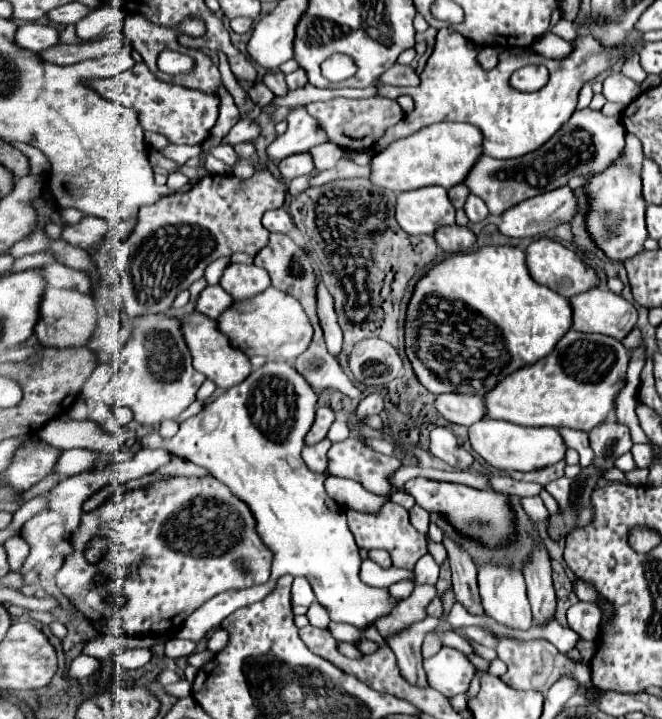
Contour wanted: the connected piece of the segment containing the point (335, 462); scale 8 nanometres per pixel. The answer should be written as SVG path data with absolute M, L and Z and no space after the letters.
M345 439L341 443L333 443L329 449L329 467L327 467L327 475L335 475L335 477L345 477L345 479L353 479L359 481L367 491L375 493L375 495L385 495L389 497L395 489L395 485L391 483L391 475L401 467L401 461L395 455L383 455L377 453L373 449L369 449L367 445L363 445L361 439Z

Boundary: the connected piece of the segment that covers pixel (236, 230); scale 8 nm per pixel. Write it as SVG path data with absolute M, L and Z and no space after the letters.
M263 169L255 171L249 179L209 175L187 191L177 191L153 205L141 207L133 233L113 249L125 313L135 319L145 313L167 311L181 291L203 277L211 261L237 251L255 255L263 249L269 233L261 225L261 217L265 211L283 205L285 191L287 185Z

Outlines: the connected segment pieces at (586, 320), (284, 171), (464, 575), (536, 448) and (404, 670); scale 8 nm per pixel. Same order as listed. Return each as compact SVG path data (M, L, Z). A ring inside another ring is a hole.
M593 287L569 299L573 309L571 329L581 333L603 333L623 339L637 323L635 307L609 289Z
M307 151L307 153L295 153L295 155L289 155L285 157L281 163L279 163L279 171L285 179L295 179L299 175L307 175L315 169L315 163L313 163L313 155Z
M443 539L443 545L449 553L449 563L453 571L453 593L455 601L461 603L473 615L485 615L479 599L479 585L477 585L477 567L473 565L467 551L455 545L451 539Z
M481 419L469 427L469 443L489 465L501 471L535 471L555 465L565 457L565 443L557 429L551 427L519 427L507 421Z
M429 617L425 621L415 623L415 627L409 627L407 631L401 631L399 635L387 639L391 651L397 657L397 667L401 671L403 679L413 687L421 687L421 689L429 687L429 681L427 681L423 665L421 665L421 661L423 661L421 643L423 643L423 637L439 625L439 621L441 619L437 619L437 617Z

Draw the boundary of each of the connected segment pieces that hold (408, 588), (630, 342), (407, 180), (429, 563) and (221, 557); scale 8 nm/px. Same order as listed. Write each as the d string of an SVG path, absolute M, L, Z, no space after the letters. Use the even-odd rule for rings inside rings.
M403 580L391 586L397 586L397 587L389 587L391 595L393 595L393 597L401 597L401 599L405 599L405 597L407 597L407 595L409 595L409 593L413 591L413 583L411 583L410 580Z
M635 327L625 339L623 339L623 345L627 347L627 351L631 353L633 349L637 349L637 347L641 347L641 331L639 331L639 327Z
M435 123L399 139L377 153L369 167L369 181L381 189L411 191L425 185L441 185L445 189L463 183L467 171L481 155L481 131L469 123Z
M427 553L427 555L423 555L419 561L417 561L417 565L415 565L415 569L413 569L413 573L415 573L415 585L435 585L437 583L437 579L439 579L439 565L435 563L435 559Z
M171 477L119 493L99 509L81 517L71 545L75 551L64 559L57 571L56 585L101 633L105 633L105 629L101 629L97 621L109 611L109 605L105 605L109 593L127 597L125 607L119 609L117 633L165 633L179 629L183 621L213 595L263 585L271 575L271 551L267 551L259 535L255 535L251 511L215 477ZM99 535L107 535L109 551L93 565L85 559L85 551L91 539ZM135 559L145 559L137 571L131 569ZM237 559L245 561L253 573L243 575L235 565ZM97 573L107 575L107 581L95 583Z

